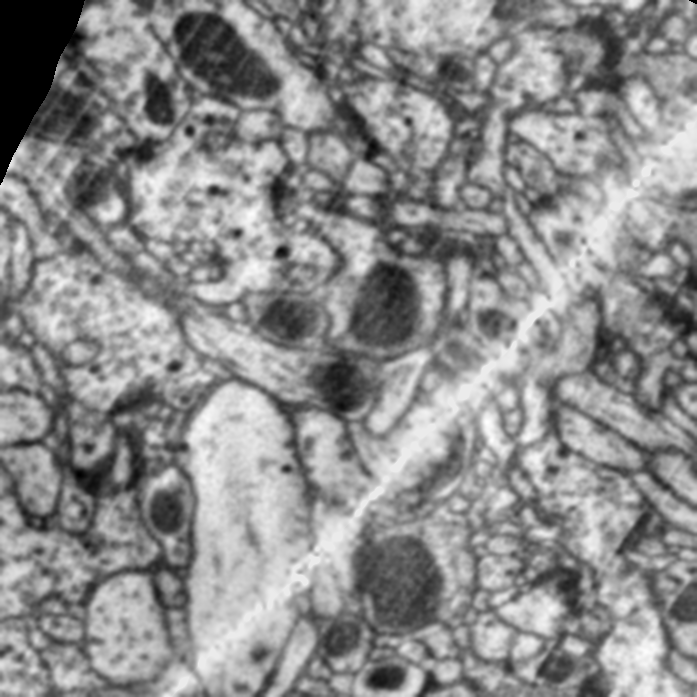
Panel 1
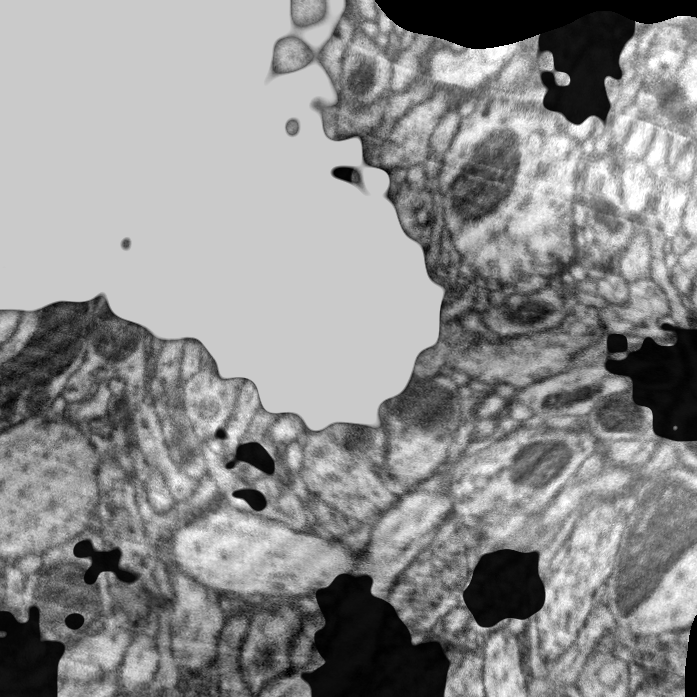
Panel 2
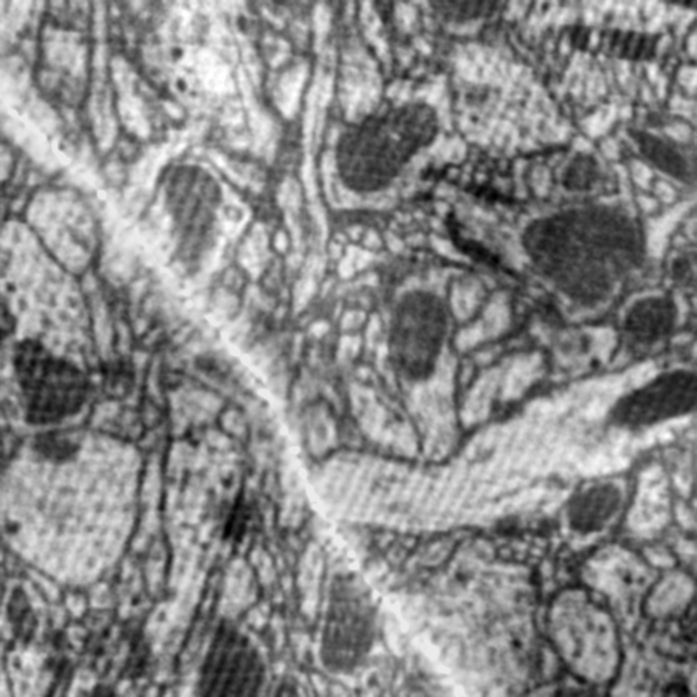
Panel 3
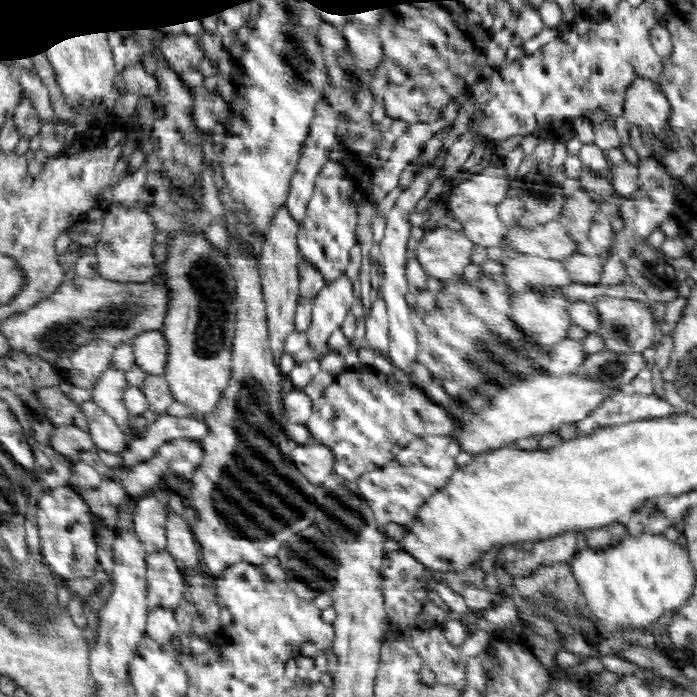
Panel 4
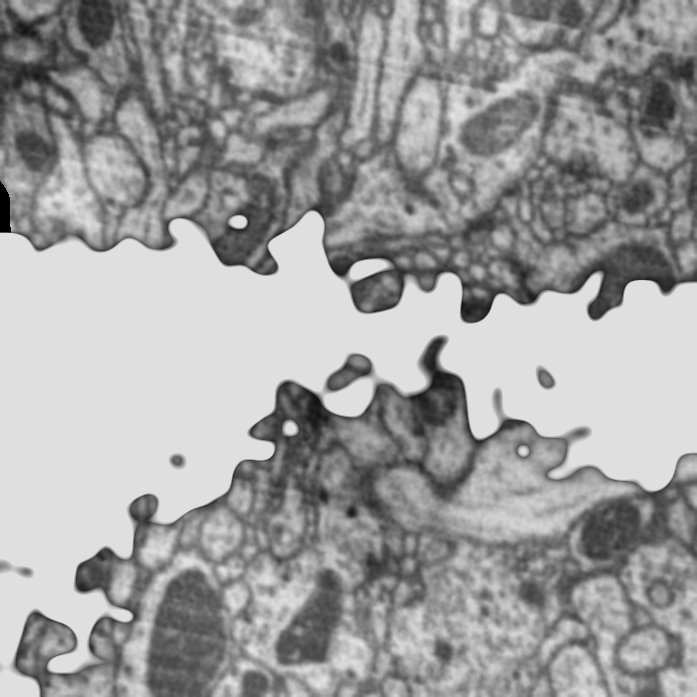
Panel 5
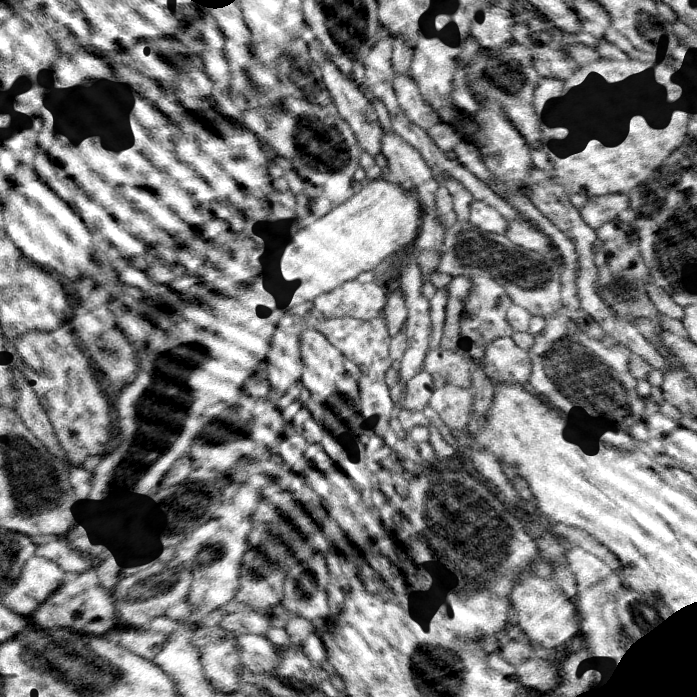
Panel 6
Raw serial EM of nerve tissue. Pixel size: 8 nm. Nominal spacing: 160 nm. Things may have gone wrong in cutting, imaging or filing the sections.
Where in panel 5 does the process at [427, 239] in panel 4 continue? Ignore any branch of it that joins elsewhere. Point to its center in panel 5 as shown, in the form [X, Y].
[586, 212]

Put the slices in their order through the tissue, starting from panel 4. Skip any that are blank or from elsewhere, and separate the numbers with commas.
4, 1, 5, 3, 6, 2

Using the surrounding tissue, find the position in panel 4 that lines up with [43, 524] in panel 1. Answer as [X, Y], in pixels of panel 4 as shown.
[596, 690]

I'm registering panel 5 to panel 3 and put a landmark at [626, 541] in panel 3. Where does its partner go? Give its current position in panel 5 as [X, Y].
[631, 575]

